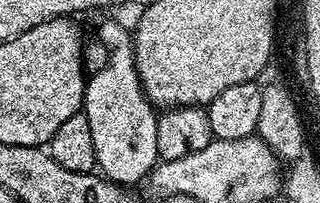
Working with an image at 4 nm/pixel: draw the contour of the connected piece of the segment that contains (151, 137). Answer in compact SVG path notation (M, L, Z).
M107 19L99 28L96 29L95 35L99 39L95 39L86 44L85 47L85 67L90 74L86 76L86 87L84 89L84 99L83 106L81 108L82 114L86 115L89 121L89 130L93 132L93 149L97 149L97 167L100 172L106 178L110 179L112 183L117 183L120 185L132 185L138 179L146 180L150 176L152 169L154 169L155 164L160 162L159 154L157 153L157 111L153 106L150 99L148 99L147 94L143 92L143 86L139 81L139 74L135 68L135 45L132 36L119 23L114 23L113 20Z

